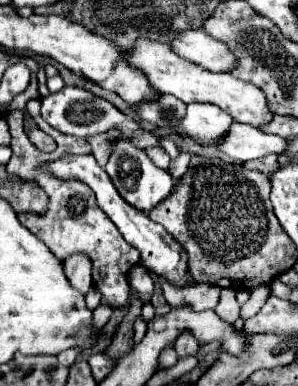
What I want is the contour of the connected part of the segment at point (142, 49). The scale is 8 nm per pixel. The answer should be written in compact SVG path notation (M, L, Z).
M137 40L135 48L125 52L125 58L129 64L137 64L137 68L145 72L145 76L149 78L149 82L153 84L155 90L159 90L163 94L173 94L185 104L191 104L191 102L215 104L221 110L225 110L227 114L231 114L231 118L235 122L249 124L253 128L261 128L273 120L273 112L269 110L265 92L261 88L257 88L249 82L243 82L231 74L205 72L205 68L177 56L167 44L151 42L151 40Z

